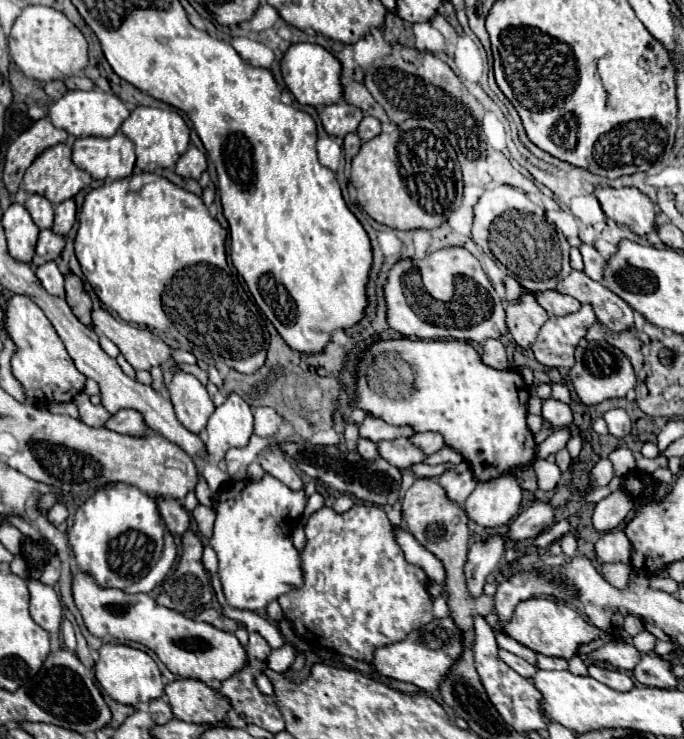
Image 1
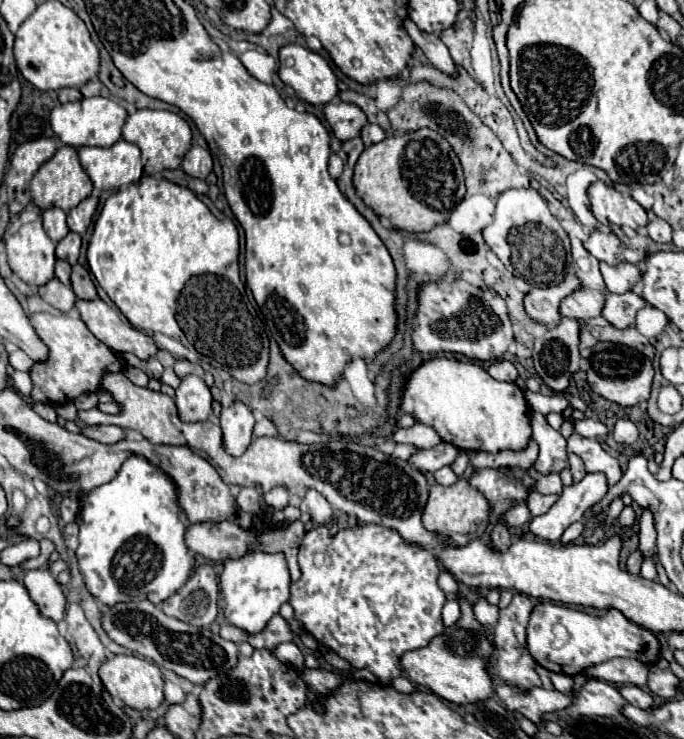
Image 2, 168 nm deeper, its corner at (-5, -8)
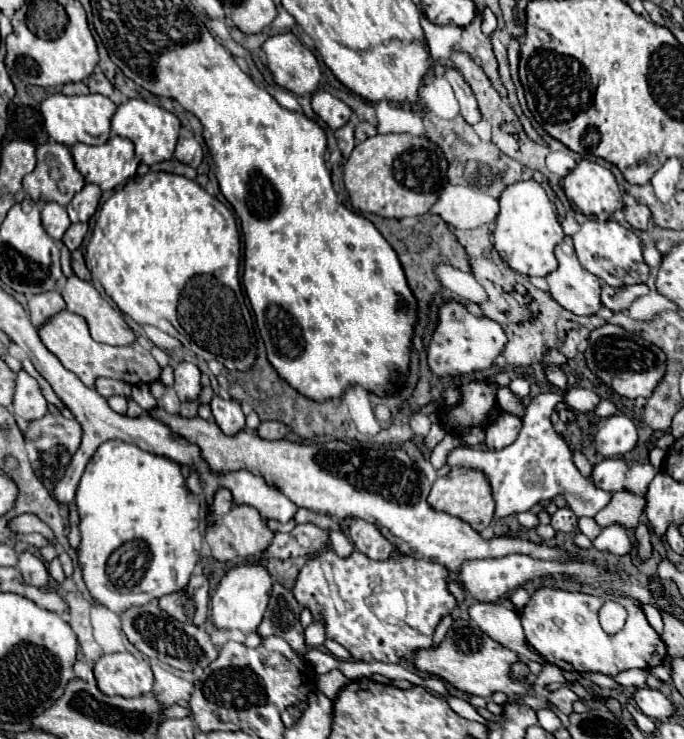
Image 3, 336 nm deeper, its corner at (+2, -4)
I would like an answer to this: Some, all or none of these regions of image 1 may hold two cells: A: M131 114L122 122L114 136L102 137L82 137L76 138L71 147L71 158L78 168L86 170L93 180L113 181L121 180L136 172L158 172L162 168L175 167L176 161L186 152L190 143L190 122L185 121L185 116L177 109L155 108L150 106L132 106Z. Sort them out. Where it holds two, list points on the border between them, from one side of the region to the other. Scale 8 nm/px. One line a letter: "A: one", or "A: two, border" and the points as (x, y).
A: two, border (121, 129), (134, 146), (134, 166), (136, 169)

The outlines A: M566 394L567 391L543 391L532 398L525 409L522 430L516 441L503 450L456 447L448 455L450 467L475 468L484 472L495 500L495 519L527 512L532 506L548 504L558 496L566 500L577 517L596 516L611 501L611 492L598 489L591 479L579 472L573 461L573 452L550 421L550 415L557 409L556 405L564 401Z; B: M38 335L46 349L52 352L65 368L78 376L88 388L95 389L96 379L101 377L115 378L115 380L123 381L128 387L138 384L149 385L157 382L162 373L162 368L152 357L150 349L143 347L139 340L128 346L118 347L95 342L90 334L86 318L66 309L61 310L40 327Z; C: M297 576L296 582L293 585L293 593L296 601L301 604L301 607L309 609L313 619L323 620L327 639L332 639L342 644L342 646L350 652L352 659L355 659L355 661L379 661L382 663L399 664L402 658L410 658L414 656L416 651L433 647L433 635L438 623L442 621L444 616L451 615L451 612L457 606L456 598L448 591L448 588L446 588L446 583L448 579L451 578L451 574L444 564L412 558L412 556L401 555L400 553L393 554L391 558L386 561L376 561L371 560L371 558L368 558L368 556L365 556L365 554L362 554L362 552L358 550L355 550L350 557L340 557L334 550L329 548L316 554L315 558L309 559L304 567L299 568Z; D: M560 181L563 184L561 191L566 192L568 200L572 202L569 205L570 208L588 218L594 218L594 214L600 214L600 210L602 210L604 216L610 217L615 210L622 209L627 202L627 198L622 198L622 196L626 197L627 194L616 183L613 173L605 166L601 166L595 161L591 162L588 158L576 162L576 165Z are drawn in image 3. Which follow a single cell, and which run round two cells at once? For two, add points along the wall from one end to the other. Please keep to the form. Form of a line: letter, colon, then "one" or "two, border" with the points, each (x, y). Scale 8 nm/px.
A: one
B: one
C: one
D: one

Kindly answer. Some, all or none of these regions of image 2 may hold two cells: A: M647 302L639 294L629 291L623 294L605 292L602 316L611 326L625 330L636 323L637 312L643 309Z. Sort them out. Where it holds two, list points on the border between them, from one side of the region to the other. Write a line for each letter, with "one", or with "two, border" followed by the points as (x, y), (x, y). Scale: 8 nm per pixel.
A: one

